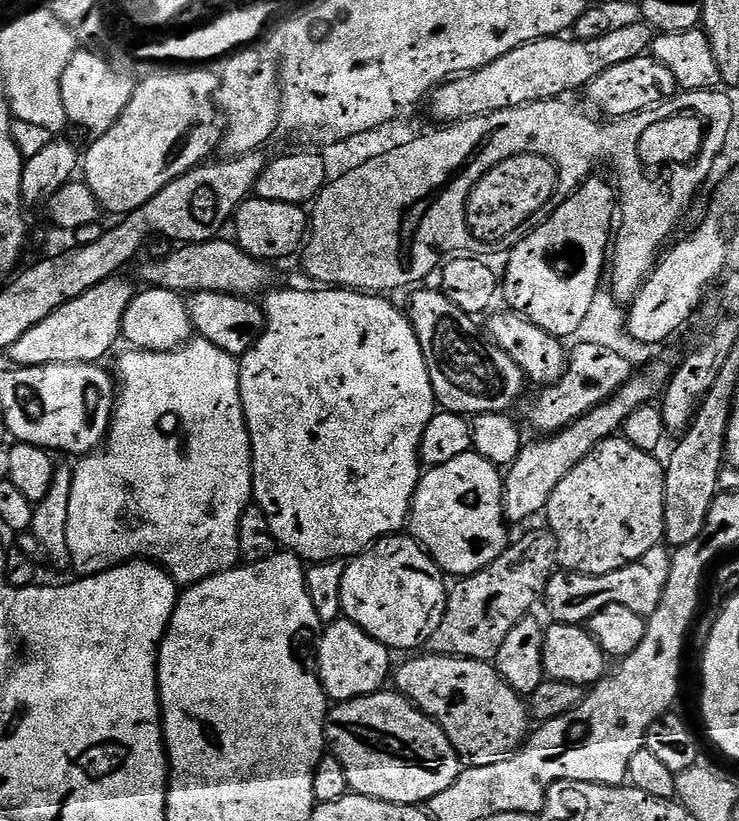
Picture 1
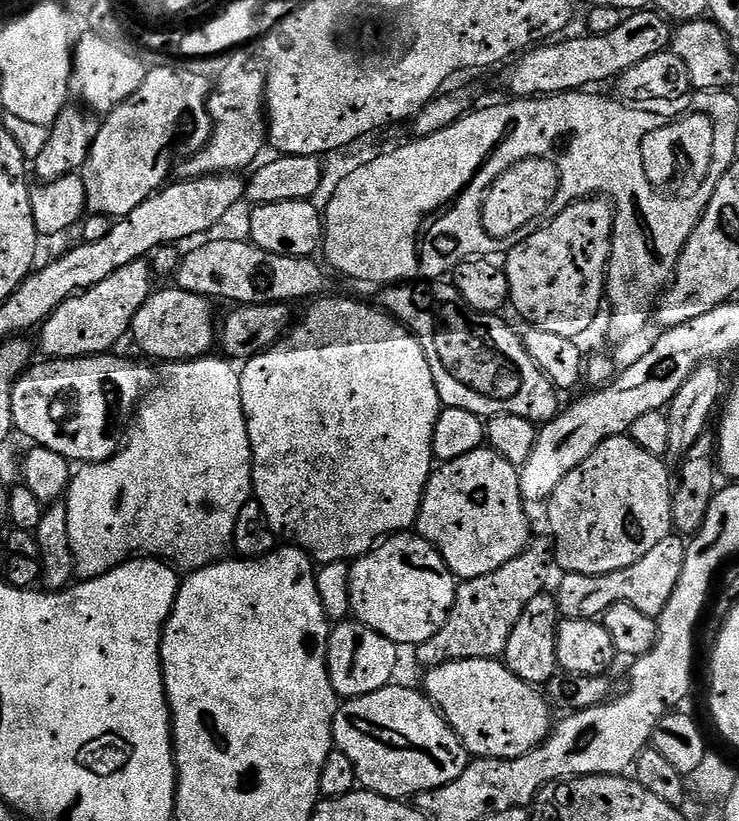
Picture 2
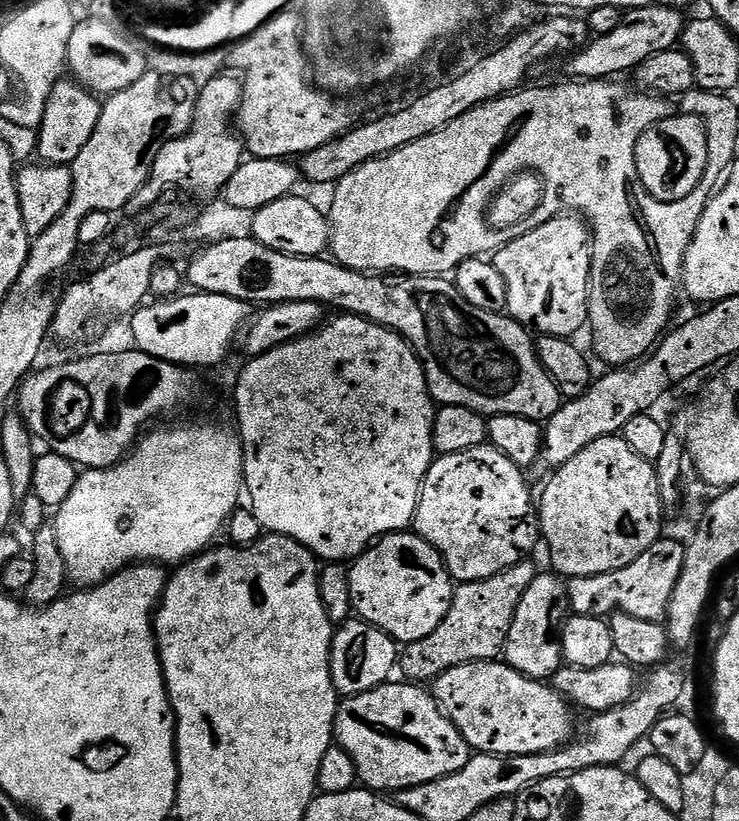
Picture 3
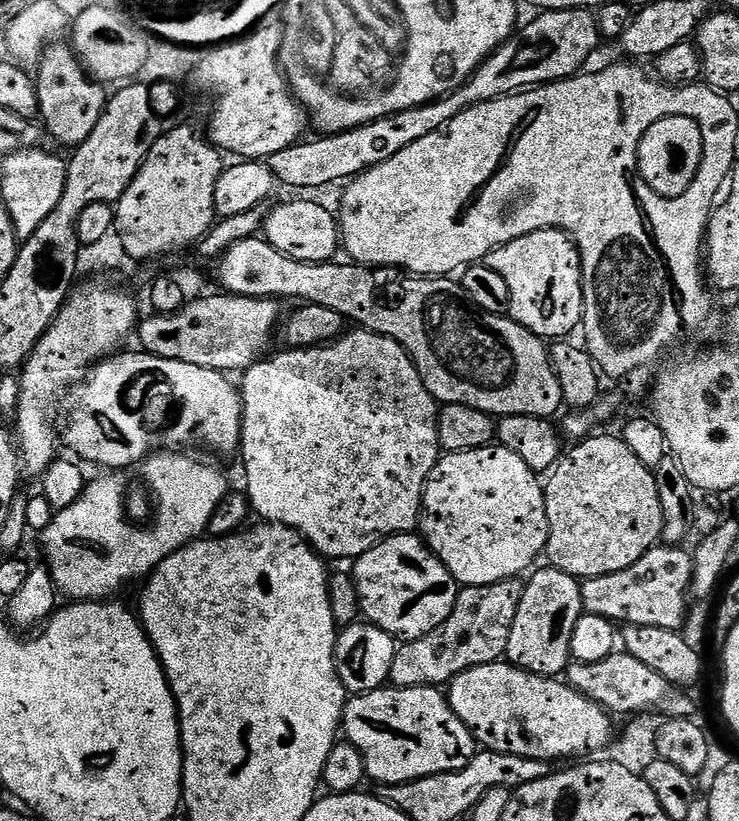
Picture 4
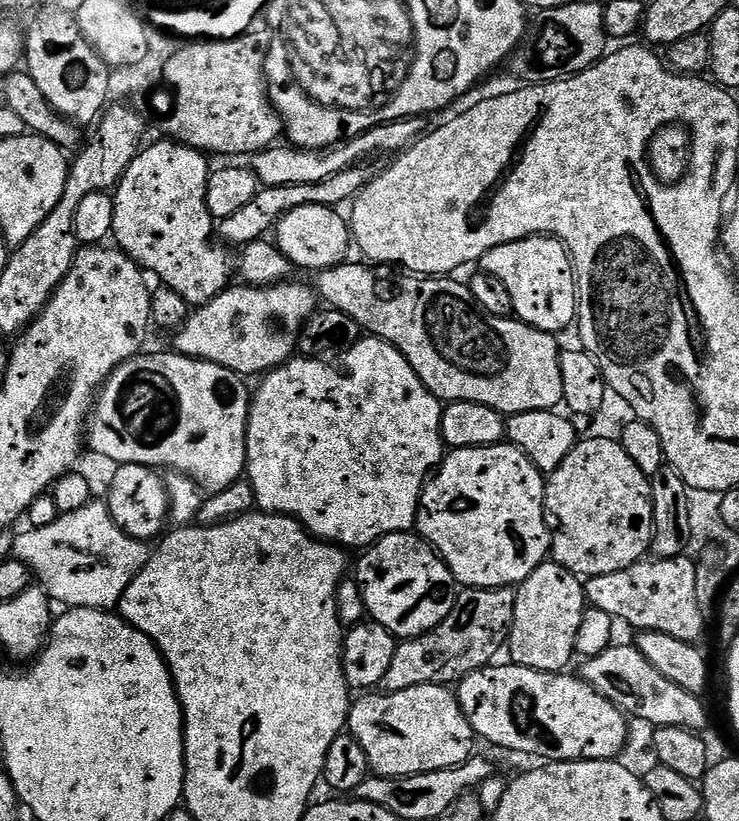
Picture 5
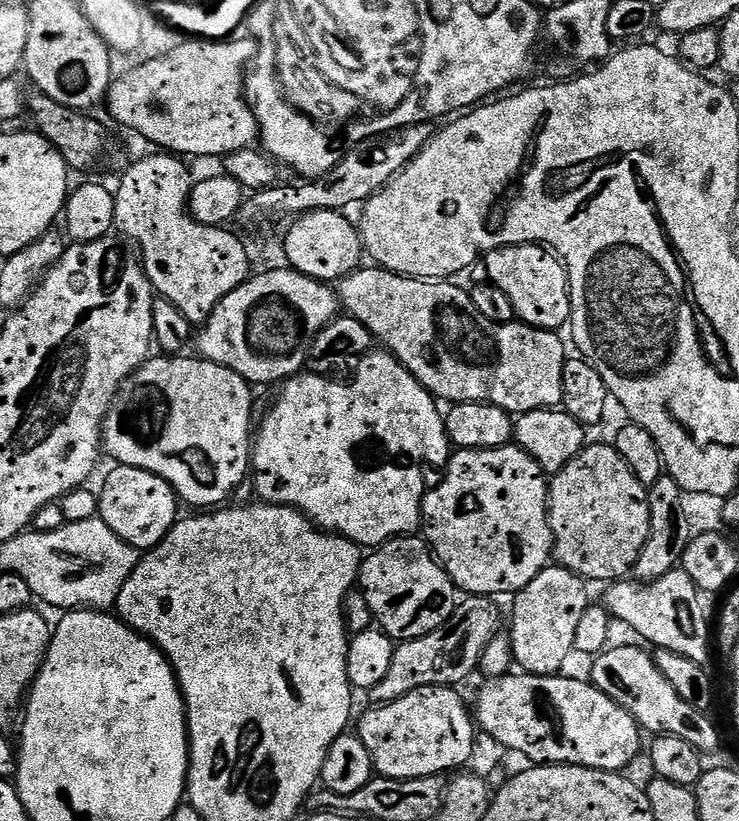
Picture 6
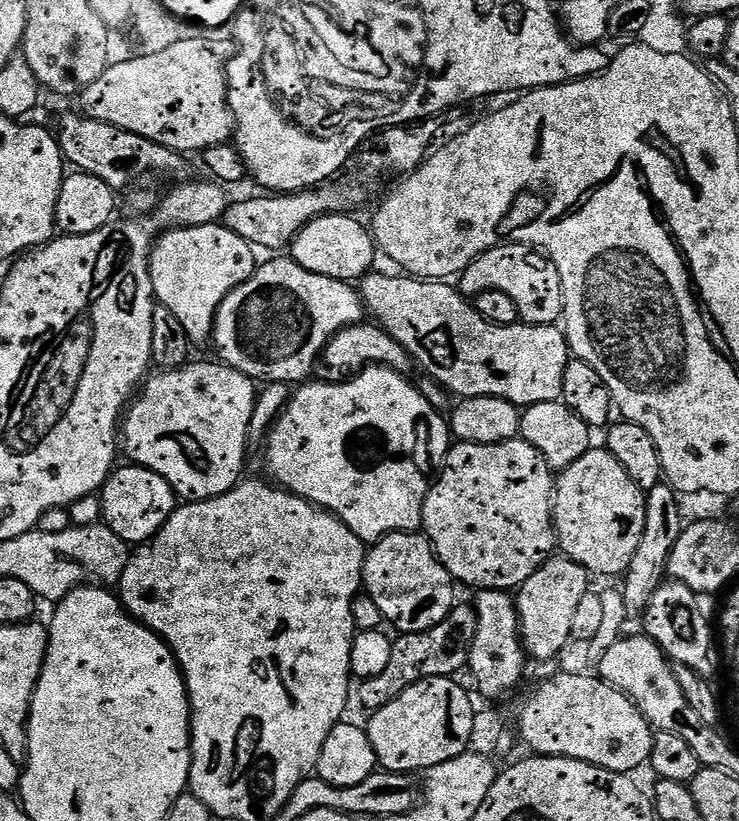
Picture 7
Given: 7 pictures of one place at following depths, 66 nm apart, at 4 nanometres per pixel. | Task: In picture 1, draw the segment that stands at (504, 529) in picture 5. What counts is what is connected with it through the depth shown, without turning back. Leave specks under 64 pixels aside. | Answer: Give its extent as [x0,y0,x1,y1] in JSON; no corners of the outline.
[410,450,510,577]

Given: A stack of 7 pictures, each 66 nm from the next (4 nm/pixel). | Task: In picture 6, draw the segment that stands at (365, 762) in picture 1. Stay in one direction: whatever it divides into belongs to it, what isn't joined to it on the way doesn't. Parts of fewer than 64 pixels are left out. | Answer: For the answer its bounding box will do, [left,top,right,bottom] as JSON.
[358,686,477,780]

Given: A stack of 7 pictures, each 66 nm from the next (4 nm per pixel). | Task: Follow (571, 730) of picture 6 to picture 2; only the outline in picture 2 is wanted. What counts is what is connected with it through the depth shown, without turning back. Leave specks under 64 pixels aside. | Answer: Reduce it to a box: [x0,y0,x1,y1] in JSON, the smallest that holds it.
[422,659,554,760]

